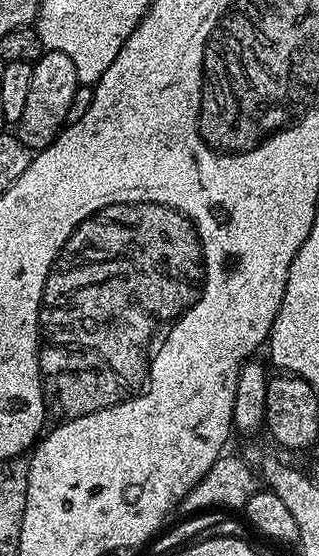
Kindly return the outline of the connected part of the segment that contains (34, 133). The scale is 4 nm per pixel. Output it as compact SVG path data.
M48 50L41 55L31 67L33 81L29 83L29 97L25 103L25 116L17 124L17 136L32 152L44 150L57 140L57 136L68 125L69 104L81 85L77 68L65 52Z

